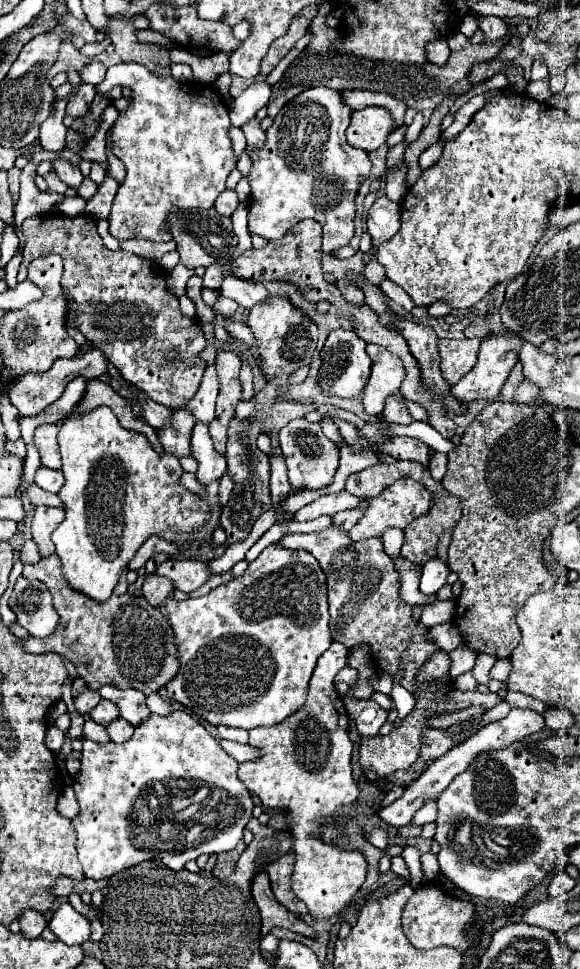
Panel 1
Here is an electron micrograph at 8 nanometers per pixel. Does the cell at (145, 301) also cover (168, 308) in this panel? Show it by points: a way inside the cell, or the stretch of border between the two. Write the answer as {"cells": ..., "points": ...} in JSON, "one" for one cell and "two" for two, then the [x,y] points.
{"cells":"one","points":[[157,303]]}

